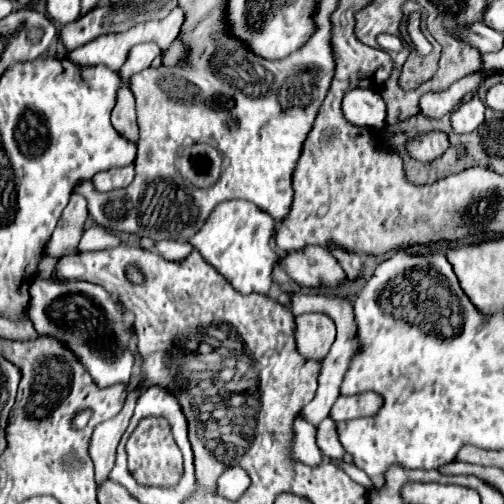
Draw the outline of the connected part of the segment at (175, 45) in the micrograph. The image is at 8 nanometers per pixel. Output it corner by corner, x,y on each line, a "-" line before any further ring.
174,40
172,42
172,46
164,52
164,58
162,58
162,62
164,64
168,64
168,66
176,66
176,64
182,64
182,60
184,60
184,54
186,54
186,48
184,48
184,44
180,42
180,40

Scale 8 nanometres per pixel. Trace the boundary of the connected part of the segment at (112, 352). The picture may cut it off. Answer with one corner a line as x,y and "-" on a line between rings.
34,280
30,286
28,316
38,334
50,334
64,340
102,388
130,380
134,366
134,354
128,348
132,338
130,324
124,322
122,308
116,300
100,286
82,280

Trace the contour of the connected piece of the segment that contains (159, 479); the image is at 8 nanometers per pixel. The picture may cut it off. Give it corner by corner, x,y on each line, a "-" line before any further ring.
157,417
143,419
126,444
130,474
142,486
176,486
182,478
182,454
172,438
167,420

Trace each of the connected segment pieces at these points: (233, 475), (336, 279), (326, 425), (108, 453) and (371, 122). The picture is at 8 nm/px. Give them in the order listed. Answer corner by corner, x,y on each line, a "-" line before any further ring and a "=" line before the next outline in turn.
239,466
227,468
217,481
217,493
231,501
237,500
250,486
251,480
=
322,246
288,252
280,258
278,266
300,286
338,286
346,278
340,264
=
326,418
326,420
320,422
318,434
316,434
316,444
318,444
322,456
328,458
328,460
340,460
342,454
344,454
344,448
338,442
338,436
336,436
334,422
330,418
=
132,392
132,396
128,396
128,404
124,404
120,418
112,418
112,420
94,428
88,452
90,452
90,458
96,468
96,482
98,484
104,482
108,478
108,472
112,470
116,446
130,422
130,416
134,412
134,404
136,404
138,396
140,396
140,392
=
348,90
342,98
342,114
354,126
370,126
376,130
386,126
386,104
376,90

